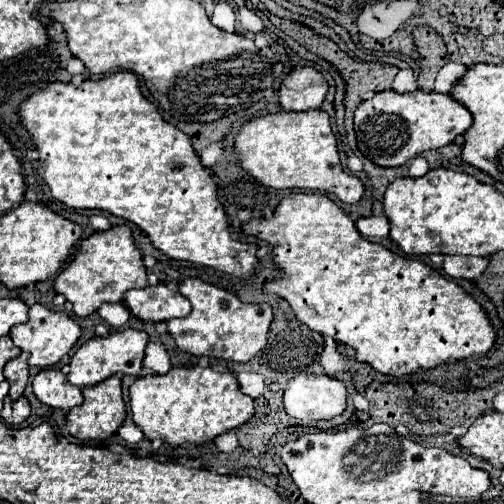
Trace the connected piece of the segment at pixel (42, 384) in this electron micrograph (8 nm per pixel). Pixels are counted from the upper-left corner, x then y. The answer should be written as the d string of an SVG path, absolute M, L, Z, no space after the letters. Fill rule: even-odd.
M54 368L42 370L34 382L34 394L42 404L48 404L52 408L60 408L60 410L72 410L74 406L80 406L84 396L82 390L74 384L68 382L68 378Z

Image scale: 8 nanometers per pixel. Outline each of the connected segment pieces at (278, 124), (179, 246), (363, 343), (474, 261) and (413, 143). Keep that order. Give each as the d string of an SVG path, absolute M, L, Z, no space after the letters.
M280 110L268 116L252 118L234 138L234 152L240 166L268 188L320 190L334 194L338 200L348 204L356 204L364 194L362 182L356 176L350 176L340 164L336 138L330 128L330 118L324 110Z
M120 70L100 80L84 80L80 86L52 82L20 104L20 124L38 148L38 172L42 180L62 204L70 208L96 208L130 220L146 232L154 248L174 260L202 264L238 278L250 276L256 268L256 246L232 240L226 212L216 198L216 184L200 164L192 142L184 132L168 124L154 104L142 96L136 74Z
M290 194L286 196L278 208L274 210L274 214L270 218L252 218L250 222L246 222L242 226L244 234L250 234L250 236L256 236L264 242L268 242L272 246L272 260L276 264L276 268L280 270L280 276L266 282L262 286L264 292L272 292L272 294L278 294L280 298L284 298L290 308L294 310L296 318L306 324L312 332L318 332L322 336L332 336L336 342L342 342L350 348L356 350L356 360L358 362L368 362L372 368L376 368L378 372L382 374L390 374L390 376L406 376L406 374L412 374L420 368L434 368L434 366L440 366L440 364L446 364L446 362L454 362L454 360L460 360L460 358L468 358L472 354L486 354L492 346L494 346L494 340L496 340L496 332L494 328L490 326L482 306L470 296L466 294L456 282L452 280L446 280L438 270L426 266L424 262L420 260L410 260L410 258L402 258L390 250L386 250L382 244L374 244L370 240L364 240L354 222L324 194Z
M444 256L444 272L450 278L466 278L476 280L488 266L486 258L474 258L474 256Z
M394 90L378 92L372 100L366 100L354 112L354 130L358 150L374 164L384 168L402 166L424 150L436 150L454 142L472 124L470 112L456 102L450 94L436 94L414 90L398 94Z

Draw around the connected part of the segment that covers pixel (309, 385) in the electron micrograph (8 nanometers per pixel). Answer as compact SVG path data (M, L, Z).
M296 374L284 390L284 408L298 420L330 420L346 408L346 386L326 374Z

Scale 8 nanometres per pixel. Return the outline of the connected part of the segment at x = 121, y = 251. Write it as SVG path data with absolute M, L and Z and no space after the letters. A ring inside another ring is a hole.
M112 226L104 232L94 232L80 240L74 258L56 276L54 290L62 294L70 304L72 312L80 318L96 312L104 302L122 302L124 292L132 288L146 288L146 268L142 264L142 254L134 244L128 226Z

